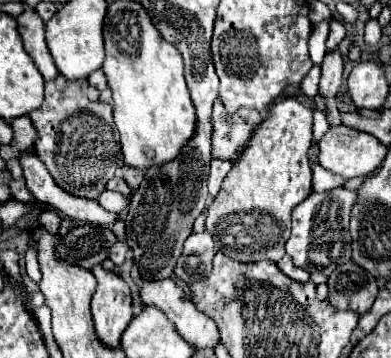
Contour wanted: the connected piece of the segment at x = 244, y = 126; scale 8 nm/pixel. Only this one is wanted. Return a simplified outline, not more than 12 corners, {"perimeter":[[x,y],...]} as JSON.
{"perimeter":[[256,110],[212,112],[212,156],[234,162],[258,122]]}

